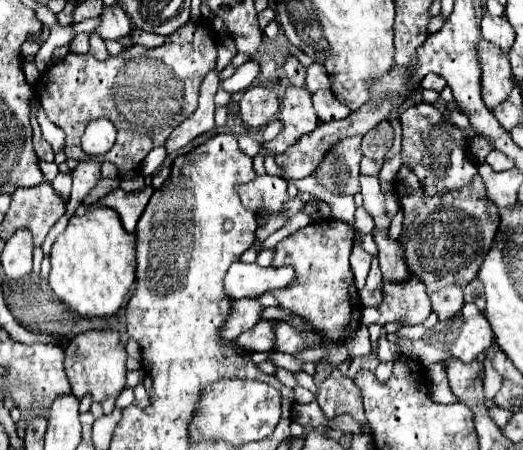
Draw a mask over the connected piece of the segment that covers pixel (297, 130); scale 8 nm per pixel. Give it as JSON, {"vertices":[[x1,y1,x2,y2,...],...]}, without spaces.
{"vertices":[[294,85,286,87,276,115,276,119,284,123,284,129,274,141,268,143,270,153,284,153,284,149,288,149,296,139,318,127,318,117,314,115,310,99,312,93,308,89]]}

